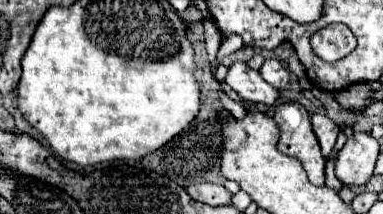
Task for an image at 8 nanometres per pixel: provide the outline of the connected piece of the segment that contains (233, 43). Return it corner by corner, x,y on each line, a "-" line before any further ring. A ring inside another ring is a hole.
238,34
222,36
221,45
217,52
216,59
228,56
232,51
237,51
243,47
243,39

